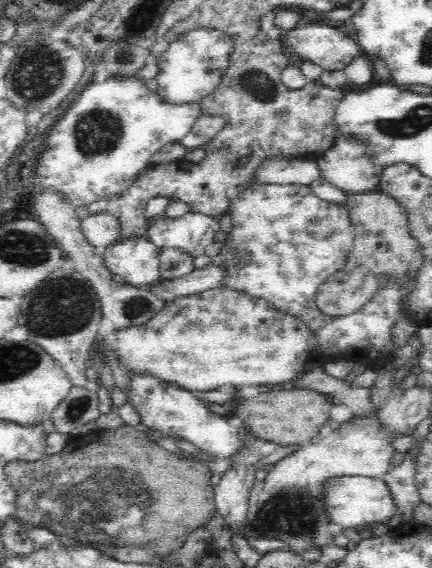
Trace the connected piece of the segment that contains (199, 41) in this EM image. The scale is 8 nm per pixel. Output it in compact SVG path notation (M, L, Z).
M195 29L183 37L179 37L175 43L171 43L171 47L165 53L165 59L158 64L160 71L156 76L158 85L156 93L169 105L189 105L189 103L198 102L219 85L219 80L227 69L227 60L231 50L230 39L216 29Z

